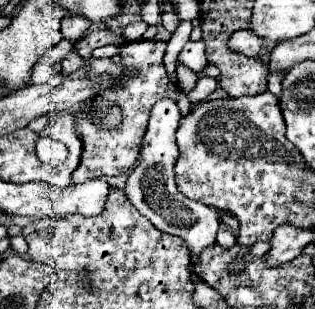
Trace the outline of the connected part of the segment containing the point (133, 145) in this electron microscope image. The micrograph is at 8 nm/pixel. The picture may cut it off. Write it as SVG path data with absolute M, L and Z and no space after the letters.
M135 40L121 48L119 64L115 64L109 58L91 58L87 62L87 76L99 76L99 74L107 72L119 80L119 84L115 88L107 90L105 94L99 94L99 98L95 98L93 104L99 108L119 104L123 110L123 122L115 130L101 130L95 124L91 124L87 116L77 118L77 130L79 130L79 136L83 138L85 148L83 148L81 164L71 176L73 183L79 184L89 178L101 178L101 176L109 178L109 176L117 176L117 174L123 174L133 168L143 134L147 130L147 120L149 120L149 112L151 112L153 104L165 96L177 100L175 86L169 82L165 66L163 66L165 48L167 48L165 42Z

